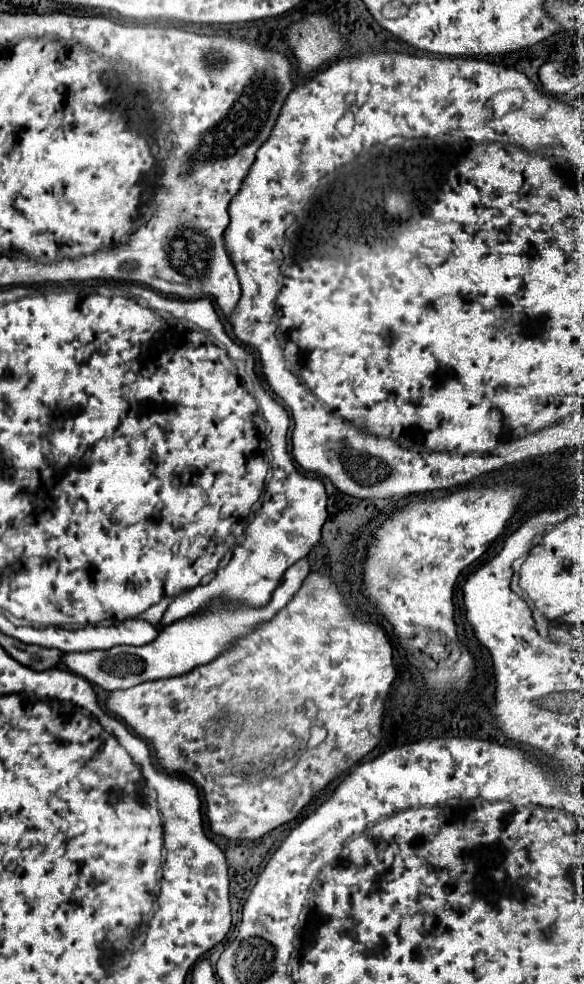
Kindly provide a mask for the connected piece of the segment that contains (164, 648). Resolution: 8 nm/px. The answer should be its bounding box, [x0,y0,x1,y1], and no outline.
[61,558,311,692]

